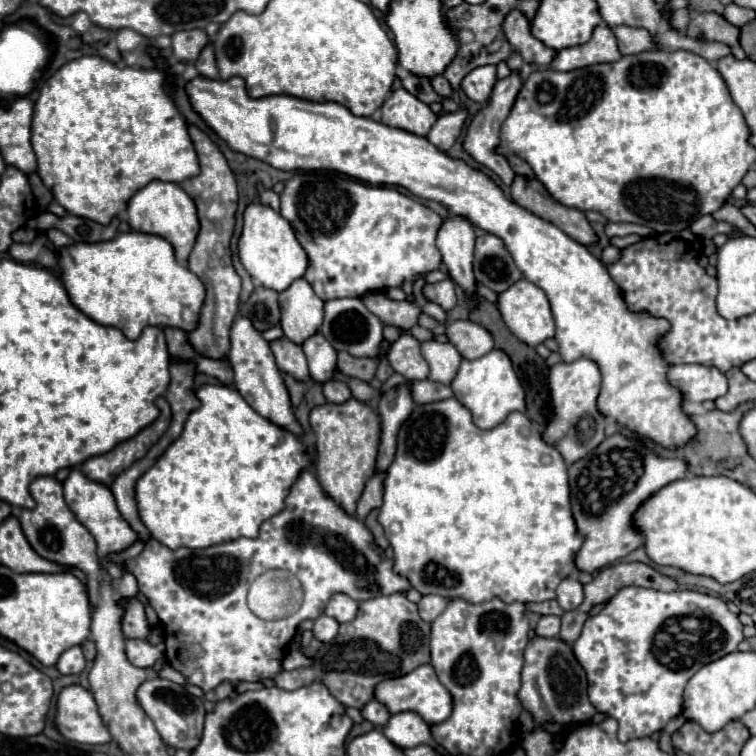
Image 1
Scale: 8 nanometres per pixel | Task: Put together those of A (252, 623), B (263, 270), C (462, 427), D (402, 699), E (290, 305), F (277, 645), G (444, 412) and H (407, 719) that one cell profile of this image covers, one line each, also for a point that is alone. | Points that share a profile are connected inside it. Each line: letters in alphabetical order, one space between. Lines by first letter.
A F
B
C G
D
E
H

